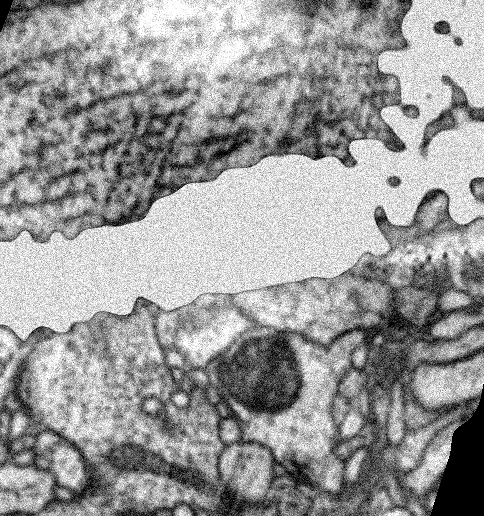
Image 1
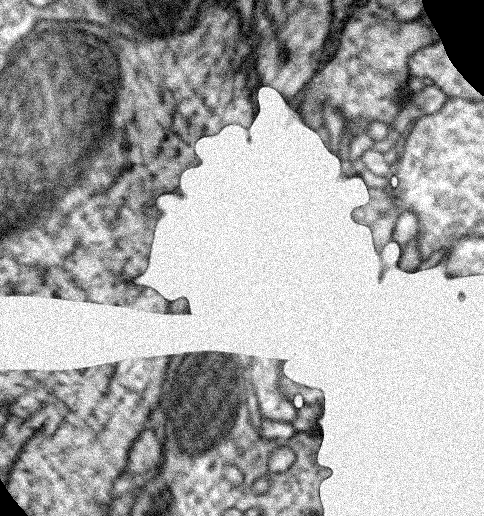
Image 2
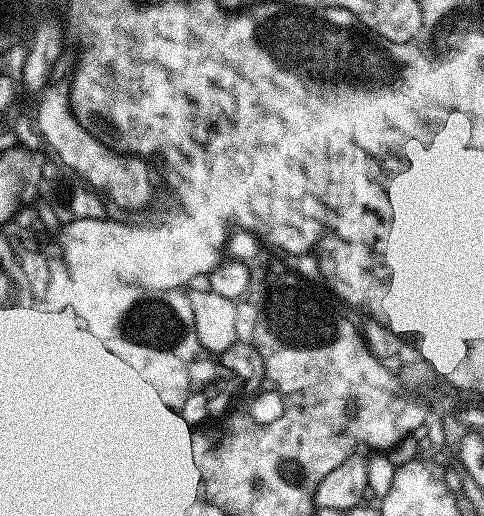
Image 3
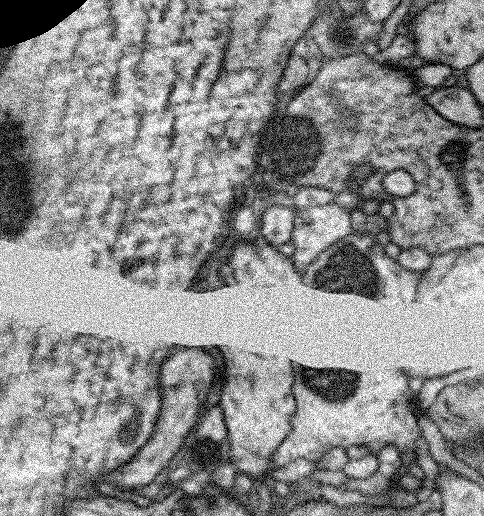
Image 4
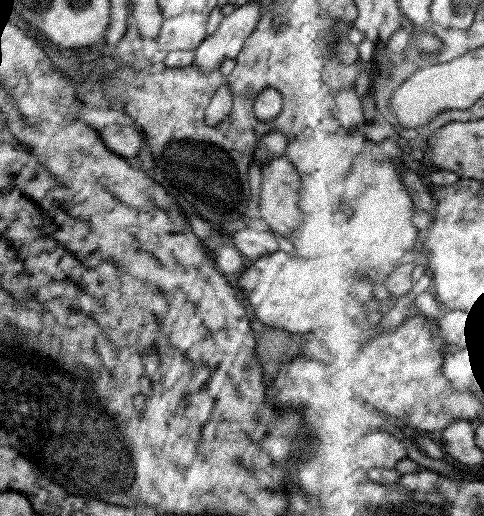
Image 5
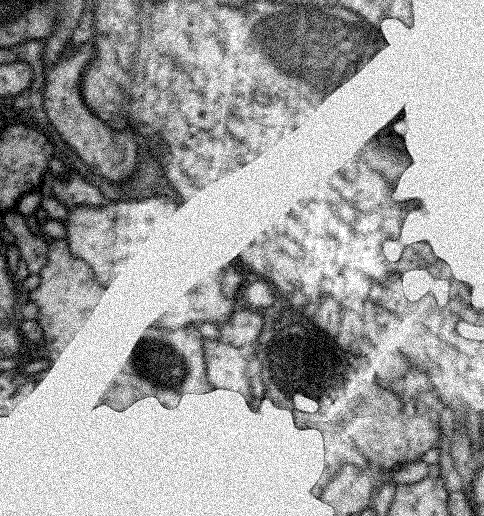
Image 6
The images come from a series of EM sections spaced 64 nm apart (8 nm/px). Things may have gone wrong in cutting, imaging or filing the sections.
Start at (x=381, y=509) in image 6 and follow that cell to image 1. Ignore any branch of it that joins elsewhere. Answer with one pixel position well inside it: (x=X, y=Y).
(x=20, y=424)

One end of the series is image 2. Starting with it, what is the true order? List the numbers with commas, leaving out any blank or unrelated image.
2, 5, 6, 3, 4, 1

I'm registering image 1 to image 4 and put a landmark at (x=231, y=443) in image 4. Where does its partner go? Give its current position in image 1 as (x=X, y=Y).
(x=360, y=282)

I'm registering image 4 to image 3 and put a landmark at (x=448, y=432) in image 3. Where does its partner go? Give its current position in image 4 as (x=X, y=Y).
(x=372, y=24)

